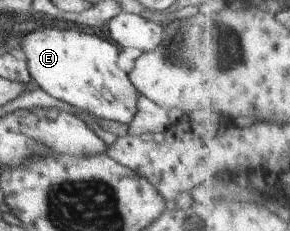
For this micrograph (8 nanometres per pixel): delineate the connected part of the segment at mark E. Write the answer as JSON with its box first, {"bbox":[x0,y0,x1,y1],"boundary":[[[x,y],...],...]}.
{"bbox":[20,22,140,124],"boundary":[[[44,22],[43,26],[22,35],[20,46],[25,56],[29,78],[32,78],[46,94],[70,106],[86,110],[98,118],[104,118],[104,120],[113,120],[120,124],[129,123],[132,120],[136,112],[137,98],[140,95],[132,86],[127,74],[116,65],[116,57],[120,48],[114,43],[106,41],[99,35],[84,34],[72,27],[57,28]]]}

